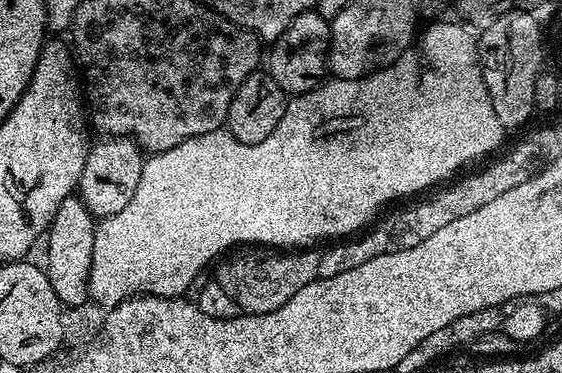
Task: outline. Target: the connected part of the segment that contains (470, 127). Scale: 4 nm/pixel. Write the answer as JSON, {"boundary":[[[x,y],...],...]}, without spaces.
{"boundary":[[[434,20],[429,23],[430,26],[426,31],[423,29],[421,33],[415,37],[412,45],[405,50],[403,54],[397,58],[390,66],[383,66],[381,70],[374,71],[373,74],[364,76],[363,78],[336,78],[331,77],[329,80],[323,81],[321,86],[316,87],[312,92],[304,92],[303,94],[293,95],[287,101],[284,108],[284,116],[280,116],[280,124],[276,124],[276,128],[272,128],[272,133],[269,136],[264,136],[264,140],[260,140],[256,144],[244,144],[240,140],[236,140],[236,136],[232,136],[230,131],[223,128],[221,130],[213,130],[212,132],[204,132],[204,136],[192,136],[188,140],[184,140],[180,144],[176,144],[176,148],[168,148],[159,154],[150,154],[149,157],[143,161],[142,171],[140,172],[140,184],[136,184],[136,196],[132,196],[132,200],[128,200],[127,206],[120,212],[116,212],[116,216],[111,218],[103,218],[97,223],[97,230],[95,232],[95,247],[92,249],[91,258],[91,272],[89,297],[96,300],[102,305],[102,308],[109,308],[112,306],[119,306],[125,298],[136,298],[140,294],[151,294],[152,296],[160,296],[161,298],[177,298],[185,295],[186,289],[193,284],[194,278],[201,275],[199,266],[206,262],[210,255],[214,254],[215,250],[219,250],[226,243],[238,241],[238,239],[266,239],[267,242],[272,242],[277,248],[310,248],[318,242],[321,238],[332,238],[328,240],[342,240],[347,236],[353,235],[355,232],[361,231],[366,225],[365,222],[381,208],[385,202],[394,202],[397,198],[402,198],[405,194],[414,194],[417,190],[429,191],[431,188],[437,187],[439,184],[445,183],[451,176],[457,175],[458,169],[461,166],[469,164],[473,158],[482,158],[485,154],[490,154],[502,142],[502,134],[504,135],[504,127],[500,124],[500,120],[496,120],[496,112],[492,112],[492,100],[488,96],[488,88],[482,79],[482,69],[478,63],[478,43],[475,35],[470,35],[471,31],[465,25],[457,26],[454,22],[442,22],[443,20]]]}

